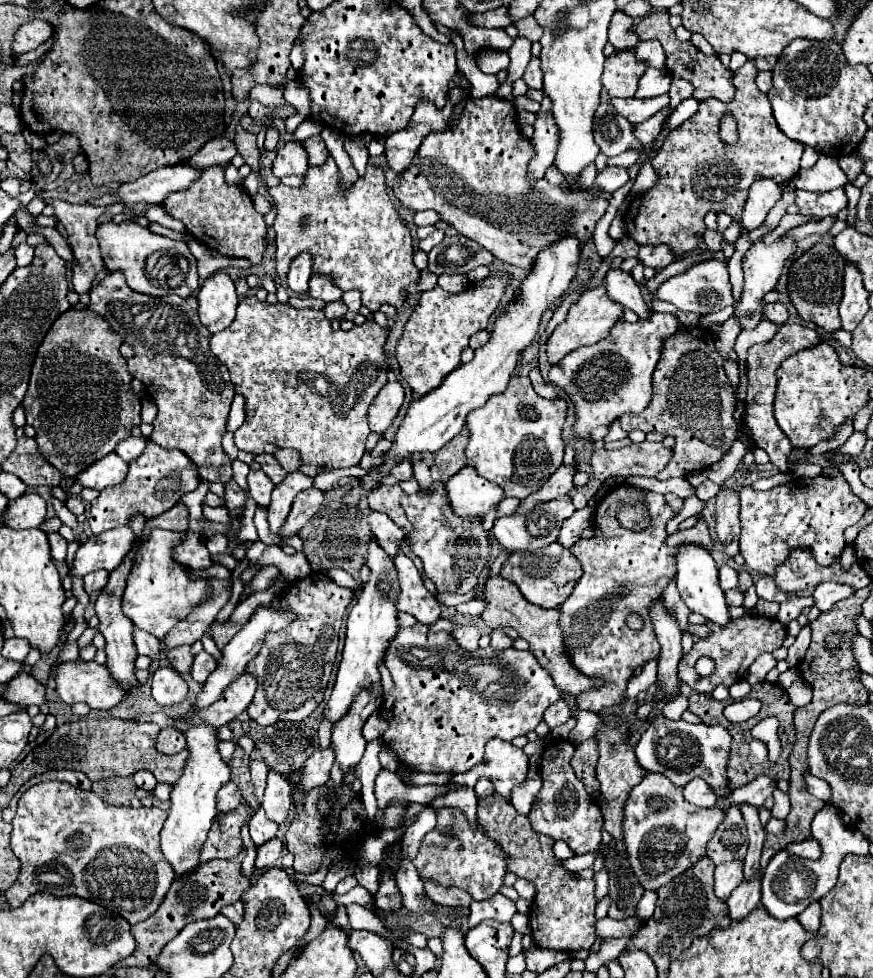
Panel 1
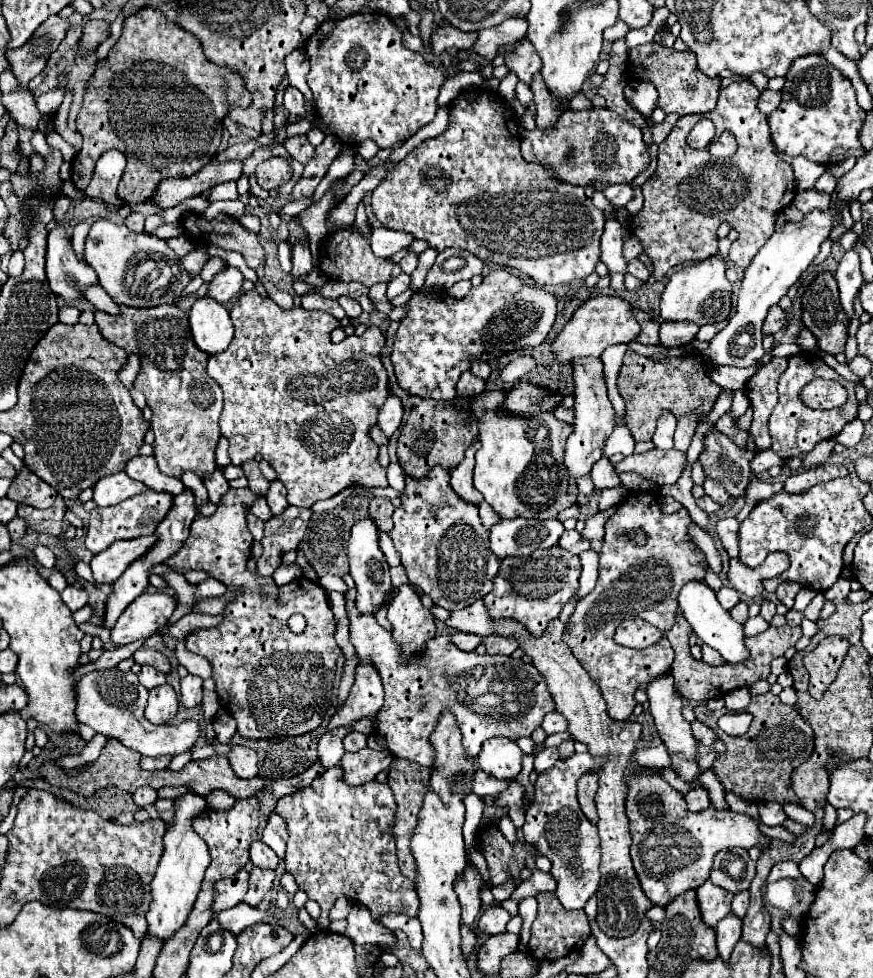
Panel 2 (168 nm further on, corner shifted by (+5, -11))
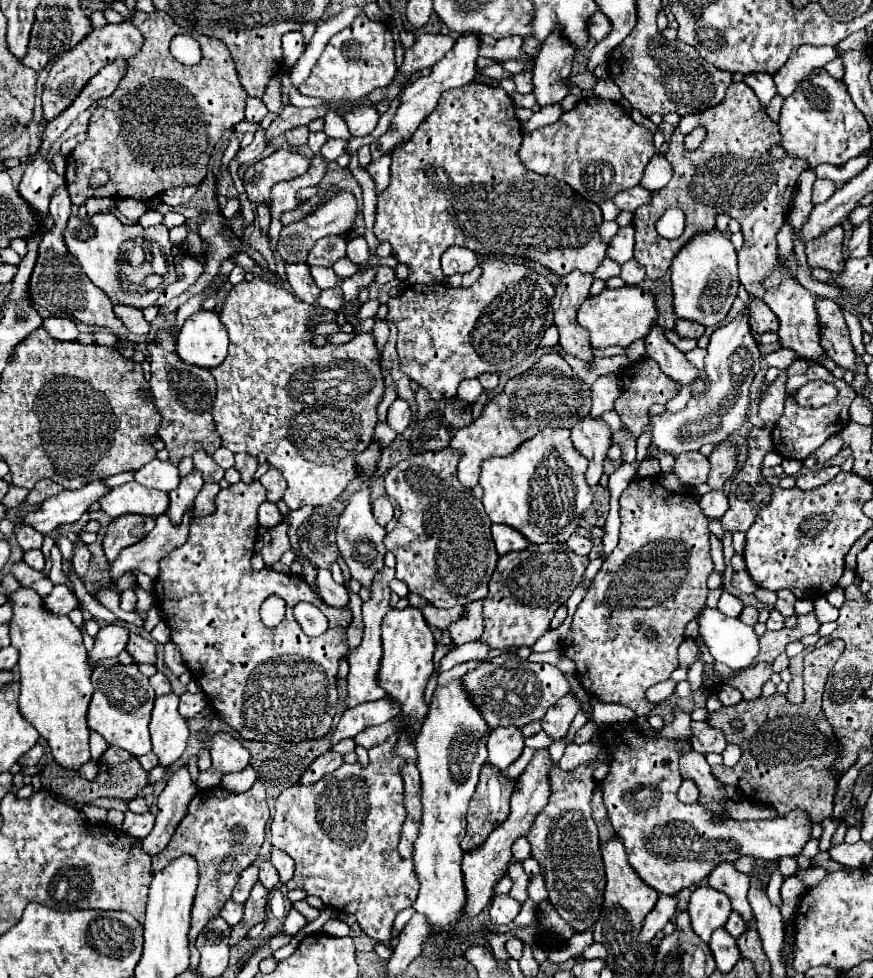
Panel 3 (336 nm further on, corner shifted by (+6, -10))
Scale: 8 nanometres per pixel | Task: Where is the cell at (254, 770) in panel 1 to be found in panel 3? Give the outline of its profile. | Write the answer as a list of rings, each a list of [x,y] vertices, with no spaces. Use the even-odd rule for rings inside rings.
[[[214,733],[208,743],[208,749],[212,755],[212,767],[198,775],[196,783],[200,789],[218,787],[222,775],[242,771],[250,763],[248,751],[230,733]]]

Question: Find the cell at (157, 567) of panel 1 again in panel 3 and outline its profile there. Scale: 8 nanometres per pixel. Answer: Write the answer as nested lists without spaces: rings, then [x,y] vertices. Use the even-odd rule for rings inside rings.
[[[104,625],[94,637],[94,649],[88,653],[90,663],[98,663],[108,657],[118,657],[128,643],[128,629],[124,625]]]

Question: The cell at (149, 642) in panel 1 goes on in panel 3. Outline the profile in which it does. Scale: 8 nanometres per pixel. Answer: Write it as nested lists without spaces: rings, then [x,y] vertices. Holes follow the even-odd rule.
[[[160,671],[150,677],[150,685],[152,685],[152,689],[156,691],[156,695],[168,695],[168,693],[172,691],[168,677],[166,677],[164,673],[160,673]]]

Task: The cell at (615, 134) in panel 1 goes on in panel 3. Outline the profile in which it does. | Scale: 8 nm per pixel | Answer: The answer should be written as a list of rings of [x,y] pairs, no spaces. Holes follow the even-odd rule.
[[[586,97],[578,101],[578,105],[572,111],[562,113],[562,117],[546,125],[542,129],[536,129],[532,133],[524,133],[524,141],[520,147],[520,159],[522,163],[540,175],[552,175],[564,183],[568,183],[576,193],[580,193],[584,199],[600,205],[606,199],[612,199],[618,191],[636,187],[644,175],[644,169],[648,161],[656,155],[652,133],[648,127],[636,123],[620,103],[602,99],[602,97]]]

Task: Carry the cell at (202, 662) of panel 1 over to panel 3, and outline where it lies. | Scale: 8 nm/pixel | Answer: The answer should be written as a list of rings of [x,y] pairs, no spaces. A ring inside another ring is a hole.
[[[184,693],[180,697],[180,715],[184,719],[194,717],[196,713],[200,713],[206,707],[206,695],[204,693]]]

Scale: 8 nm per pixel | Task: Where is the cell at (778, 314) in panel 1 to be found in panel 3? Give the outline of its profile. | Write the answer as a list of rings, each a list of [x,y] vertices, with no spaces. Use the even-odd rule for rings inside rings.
[[[752,299],[748,303],[748,309],[750,309],[748,323],[750,323],[750,327],[752,327],[754,333],[762,335],[766,331],[778,331],[778,319],[776,319],[776,315],[760,299]]]

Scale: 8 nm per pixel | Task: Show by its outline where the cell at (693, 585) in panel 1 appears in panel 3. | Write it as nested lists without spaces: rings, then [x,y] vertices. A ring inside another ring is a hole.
[[[704,607],[700,611],[700,635],[704,637],[712,657],[734,671],[754,665],[760,651],[754,629],[744,625],[740,619],[726,617],[718,609]]]

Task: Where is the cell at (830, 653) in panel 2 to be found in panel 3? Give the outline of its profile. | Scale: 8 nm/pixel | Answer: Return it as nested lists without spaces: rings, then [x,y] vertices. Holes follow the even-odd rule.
[[[834,639],[804,657],[806,701],[800,705],[790,703],[790,711],[788,699],[784,699],[784,695],[780,693],[774,693],[766,699],[758,697],[754,701],[740,701],[738,705],[708,713],[706,723],[720,729],[726,735],[728,743],[736,743],[742,749],[742,759],[734,767],[720,765],[712,769],[720,783],[734,785],[748,801],[774,807],[780,817],[792,809],[808,811],[814,823],[822,823],[824,819],[832,817],[834,795],[838,791],[832,763],[840,755],[840,743],[822,711],[822,693],[826,677],[832,669],[830,665],[836,663],[842,651],[844,643],[840,643],[840,639]],[[736,719],[744,723],[742,731],[732,727],[732,721]]]

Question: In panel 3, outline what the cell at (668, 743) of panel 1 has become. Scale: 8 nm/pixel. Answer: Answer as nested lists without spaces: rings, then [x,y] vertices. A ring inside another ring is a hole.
[[[732,913],[730,915],[730,919],[728,919],[728,923],[726,923],[726,927],[724,927],[734,939],[738,939],[744,931],[746,931],[746,927],[744,927],[744,921],[736,915],[736,913]]]

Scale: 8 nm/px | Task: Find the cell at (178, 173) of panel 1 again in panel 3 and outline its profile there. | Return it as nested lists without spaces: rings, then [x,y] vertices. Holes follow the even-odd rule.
[[[258,129],[256,133],[254,133],[254,141],[248,145],[248,147],[244,147],[244,149],[240,149],[238,151],[238,163],[242,165],[242,163],[254,163],[260,155],[262,155],[262,151],[266,149],[266,139],[264,139],[264,129]]]

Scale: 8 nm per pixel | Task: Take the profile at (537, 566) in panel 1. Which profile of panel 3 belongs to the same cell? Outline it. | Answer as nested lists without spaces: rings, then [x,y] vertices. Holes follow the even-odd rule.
[[[558,543],[532,545],[524,551],[502,555],[484,599],[484,633],[480,641],[492,649],[506,649],[512,645],[532,647],[550,629],[556,609],[564,605],[580,585],[586,567],[588,557],[580,557],[568,545]]]

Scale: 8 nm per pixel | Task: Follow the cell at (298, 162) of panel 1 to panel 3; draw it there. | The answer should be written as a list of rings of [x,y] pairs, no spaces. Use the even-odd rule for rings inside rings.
[[[278,149],[266,159],[252,163],[242,177],[248,201],[252,205],[264,203],[270,207],[272,203],[270,189],[280,181],[290,181],[304,175],[308,167],[310,167],[310,159],[290,149]]]

